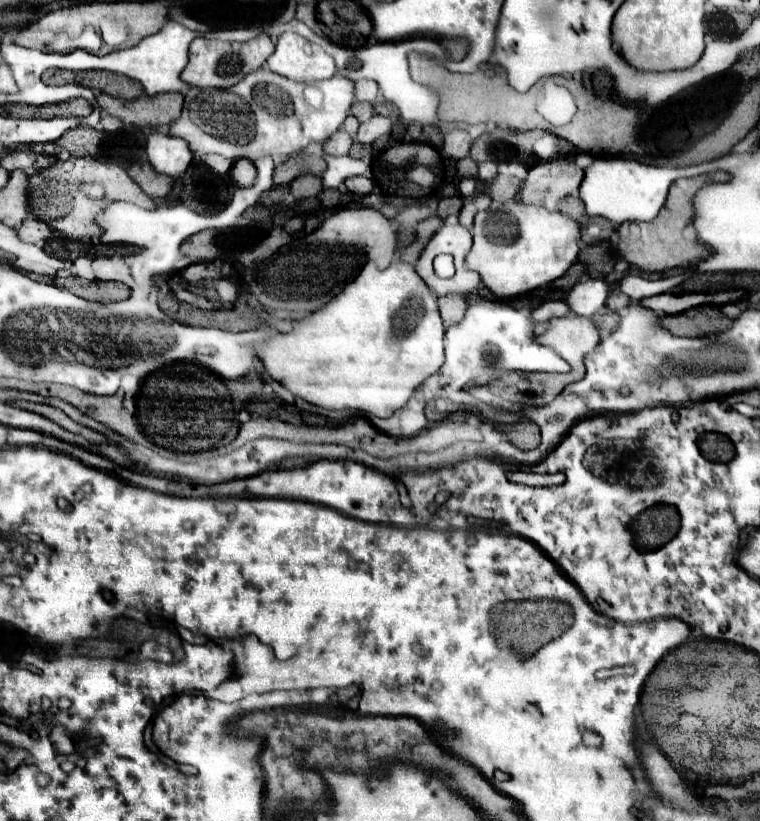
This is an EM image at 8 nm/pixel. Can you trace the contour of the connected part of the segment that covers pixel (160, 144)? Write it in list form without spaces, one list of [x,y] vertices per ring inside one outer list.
[[[153,132],[147,138],[147,158],[157,172],[177,178],[189,168],[193,152],[183,138],[163,132]]]

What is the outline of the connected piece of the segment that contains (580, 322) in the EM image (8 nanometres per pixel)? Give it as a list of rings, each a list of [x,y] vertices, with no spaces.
[[[583,316],[553,318],[545,334],[537,336],[537,342],[553,348],[571,366],[569,374],[553,374],[553,390],[545,392],[545,400],[551,400],[547,396],[557,396],[567,384],[585,376],[583,356],[599,344],[599,330],[593,320],[585,320]]]

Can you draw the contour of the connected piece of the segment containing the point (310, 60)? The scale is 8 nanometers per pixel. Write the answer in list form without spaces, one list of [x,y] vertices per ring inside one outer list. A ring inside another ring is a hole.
[[[295,32],[279,36],[275,52],[267,58],[267,68],[301,82],[325,80],[337,72],[333,58],[321,46],[307,42]]]

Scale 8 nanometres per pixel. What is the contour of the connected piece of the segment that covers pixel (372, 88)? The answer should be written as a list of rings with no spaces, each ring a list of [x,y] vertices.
[[[361,80],[355,84],[355,96],[357,100],[373,102],[377,98],[377,84],[373,80]]]

